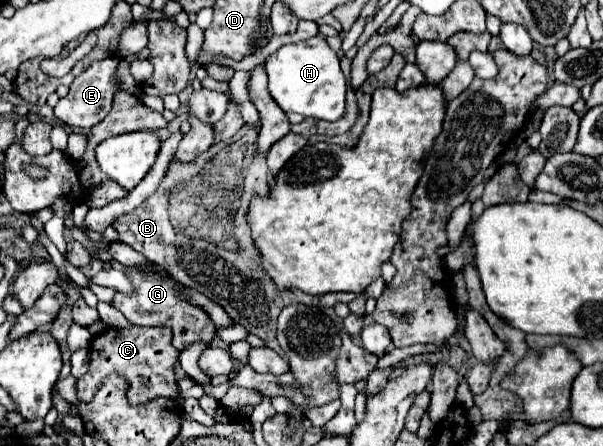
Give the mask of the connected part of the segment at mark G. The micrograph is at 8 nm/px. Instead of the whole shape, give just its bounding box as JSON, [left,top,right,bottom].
[112,265,216,351]

